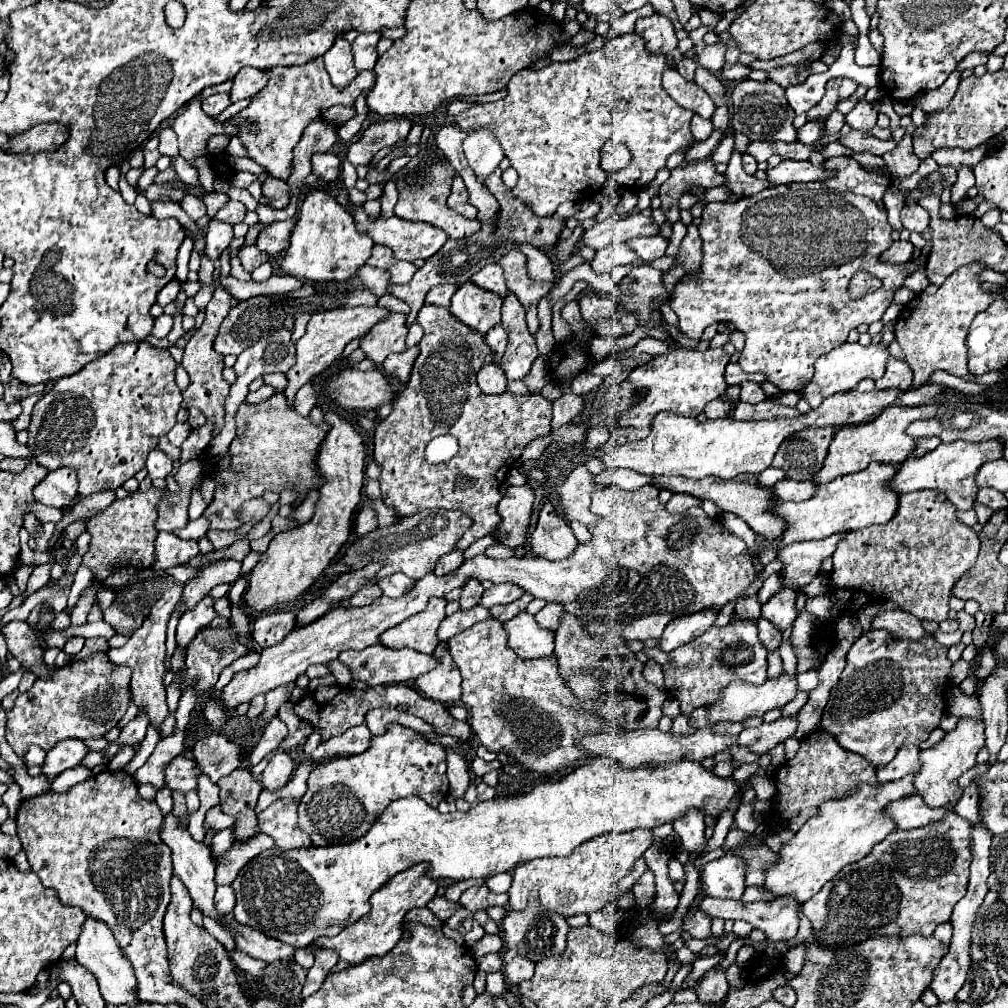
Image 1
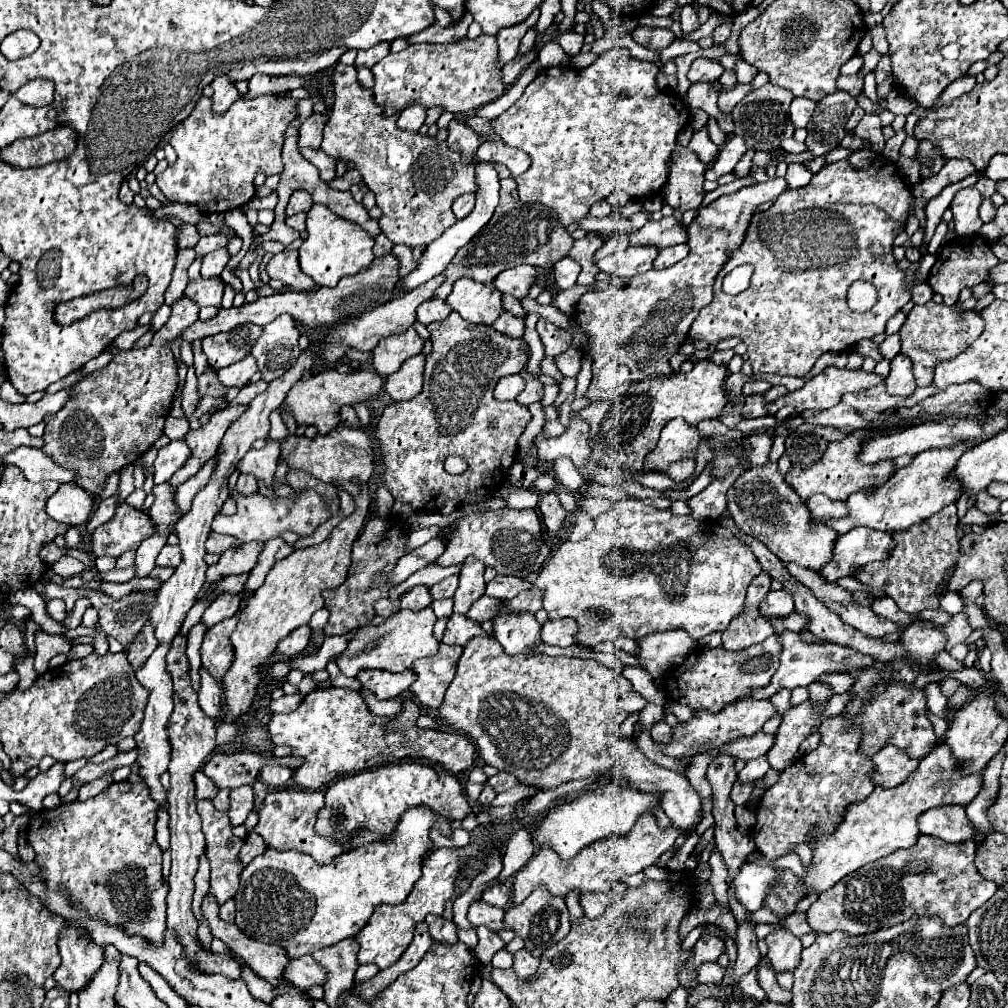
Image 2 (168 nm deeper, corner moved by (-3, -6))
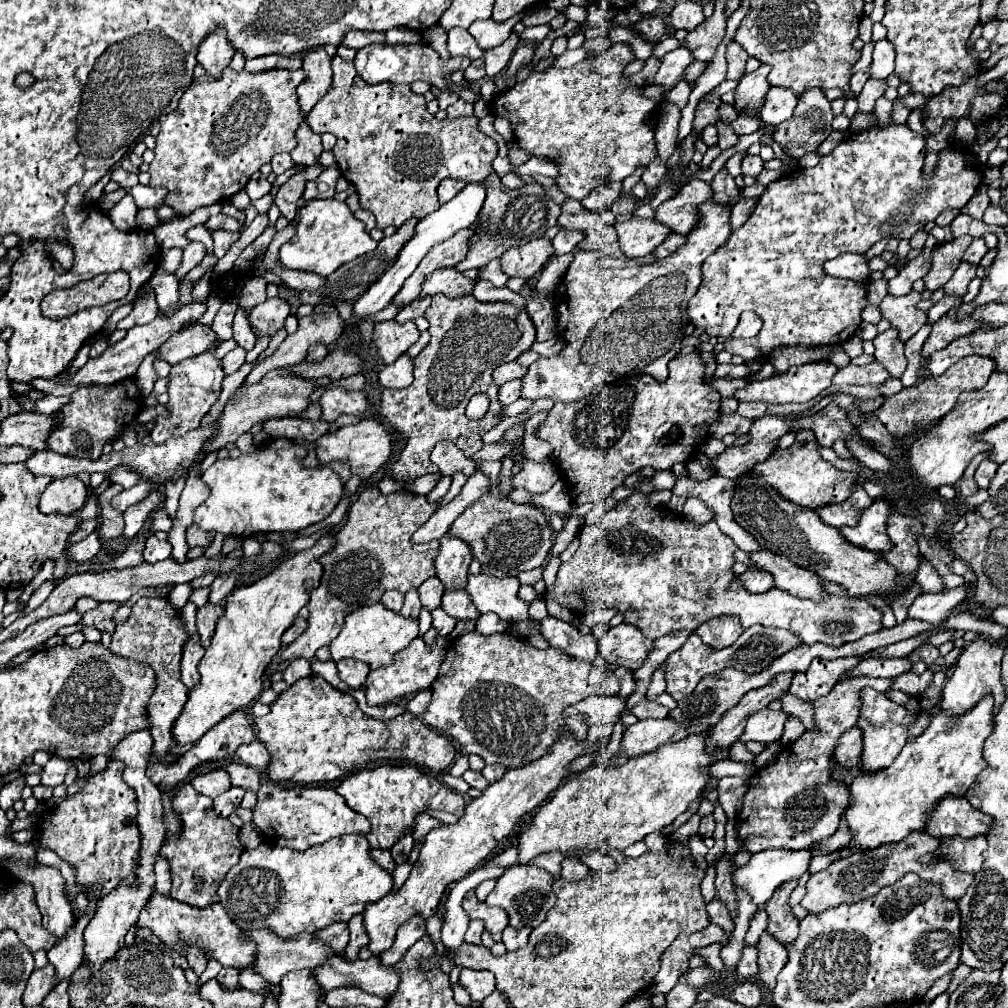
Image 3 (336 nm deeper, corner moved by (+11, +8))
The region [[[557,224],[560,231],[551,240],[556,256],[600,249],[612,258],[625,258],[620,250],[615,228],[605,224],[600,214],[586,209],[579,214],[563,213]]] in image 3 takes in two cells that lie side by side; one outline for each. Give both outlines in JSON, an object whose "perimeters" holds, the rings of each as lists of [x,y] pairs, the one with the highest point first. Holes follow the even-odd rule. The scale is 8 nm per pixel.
{"perimeters":[[[[583,210],[579,214],[563,213],[557,220],[560,229],[571,229],[583,232],[584,239],[576,245],[576,251],[600,249],[612,258],[625,258],[620,250],[615,228],[605,224],[600,214]]],[[[560,229],[557,236],[553,238],[552,245],[556,256],[576,252],[576,245],[584,239],[583,232],[571,229]]]]}

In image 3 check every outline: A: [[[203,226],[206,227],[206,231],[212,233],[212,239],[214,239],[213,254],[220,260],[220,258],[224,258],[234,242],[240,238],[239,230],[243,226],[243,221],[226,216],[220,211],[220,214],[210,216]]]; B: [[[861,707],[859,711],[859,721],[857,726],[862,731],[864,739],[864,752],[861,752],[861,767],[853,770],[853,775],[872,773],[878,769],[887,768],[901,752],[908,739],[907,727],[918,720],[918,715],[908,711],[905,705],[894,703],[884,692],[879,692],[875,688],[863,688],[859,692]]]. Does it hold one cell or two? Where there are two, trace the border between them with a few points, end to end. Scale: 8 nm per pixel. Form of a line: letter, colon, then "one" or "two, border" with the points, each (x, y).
A: two, border (210, 232), (218, 229), (238, 232)
B: two, border (859, 719), (864, 719), (873, 726), (879, 726), (887, 722), (907, 726)

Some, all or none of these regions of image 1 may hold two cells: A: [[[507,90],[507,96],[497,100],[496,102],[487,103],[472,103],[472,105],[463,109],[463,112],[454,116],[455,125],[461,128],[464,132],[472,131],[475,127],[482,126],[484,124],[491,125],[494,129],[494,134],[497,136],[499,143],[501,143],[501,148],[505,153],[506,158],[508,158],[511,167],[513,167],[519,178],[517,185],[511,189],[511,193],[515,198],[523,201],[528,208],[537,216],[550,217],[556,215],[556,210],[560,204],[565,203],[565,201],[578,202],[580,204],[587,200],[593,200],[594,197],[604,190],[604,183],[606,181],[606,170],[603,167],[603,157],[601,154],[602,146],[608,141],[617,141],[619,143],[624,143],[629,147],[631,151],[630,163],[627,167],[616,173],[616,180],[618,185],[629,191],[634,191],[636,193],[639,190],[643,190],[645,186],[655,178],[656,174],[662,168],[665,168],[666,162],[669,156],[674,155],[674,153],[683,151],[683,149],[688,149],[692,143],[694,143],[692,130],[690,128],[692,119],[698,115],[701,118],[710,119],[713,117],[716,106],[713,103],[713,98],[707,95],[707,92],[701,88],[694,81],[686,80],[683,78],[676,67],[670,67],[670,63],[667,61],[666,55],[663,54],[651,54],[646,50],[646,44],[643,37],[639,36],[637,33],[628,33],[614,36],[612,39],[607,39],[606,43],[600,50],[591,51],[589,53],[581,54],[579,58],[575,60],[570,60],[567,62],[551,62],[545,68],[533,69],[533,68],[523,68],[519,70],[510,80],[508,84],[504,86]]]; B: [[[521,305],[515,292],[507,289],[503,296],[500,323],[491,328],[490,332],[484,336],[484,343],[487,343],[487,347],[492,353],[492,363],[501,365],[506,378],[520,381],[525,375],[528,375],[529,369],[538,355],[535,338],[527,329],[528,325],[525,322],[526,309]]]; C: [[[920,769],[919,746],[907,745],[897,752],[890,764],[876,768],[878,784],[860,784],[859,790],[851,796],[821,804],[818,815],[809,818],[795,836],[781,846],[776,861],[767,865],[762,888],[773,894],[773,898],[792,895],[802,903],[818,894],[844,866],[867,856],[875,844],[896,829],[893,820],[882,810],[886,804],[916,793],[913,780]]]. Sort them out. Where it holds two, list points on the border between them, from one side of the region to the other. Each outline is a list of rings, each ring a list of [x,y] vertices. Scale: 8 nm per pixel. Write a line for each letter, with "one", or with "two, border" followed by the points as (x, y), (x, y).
A: two, border (670, 67), (662, 74), (662, 88), (680, 105), (691, 109), (696, 114)
B: two, border (499, 323), (504, 327), (507, 334), (507, 342), (500, 364)
C: two, border (913, 777), (909, 774), (900, 779), (878, 783)

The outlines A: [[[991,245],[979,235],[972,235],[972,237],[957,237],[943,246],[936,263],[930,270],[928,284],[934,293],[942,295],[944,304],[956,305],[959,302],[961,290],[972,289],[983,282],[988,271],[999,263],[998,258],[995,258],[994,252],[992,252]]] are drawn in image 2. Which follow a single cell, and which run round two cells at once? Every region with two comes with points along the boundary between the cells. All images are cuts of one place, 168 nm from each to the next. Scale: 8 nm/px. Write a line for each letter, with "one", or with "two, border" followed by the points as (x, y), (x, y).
A: one

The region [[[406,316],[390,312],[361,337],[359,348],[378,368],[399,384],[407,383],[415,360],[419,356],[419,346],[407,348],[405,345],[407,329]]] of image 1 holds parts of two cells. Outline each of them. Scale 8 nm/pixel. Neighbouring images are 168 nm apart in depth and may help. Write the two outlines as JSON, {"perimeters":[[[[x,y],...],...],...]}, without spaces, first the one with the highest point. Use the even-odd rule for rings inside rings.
{"perimeters":[[[[390,312],[386,318],[372,326],[369,332],[361,337],[359,348],[378,368],[382,367],[383,361],[391,354],[408,349],[405,345],[408,332],[405,319],[406,316],[402,313]]],[[[413,346],[404,352],[391,354],[383,361],[381,369],[386,375],[394,377],[399,384],[407,383],[419,353],[419,346]]]]}

